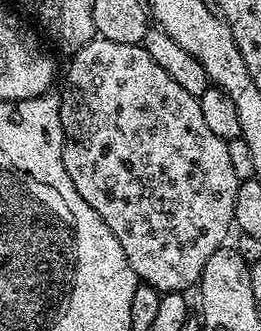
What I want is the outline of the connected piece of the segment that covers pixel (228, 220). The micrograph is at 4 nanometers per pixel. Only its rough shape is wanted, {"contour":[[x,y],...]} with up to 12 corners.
{"contour":[[143,44],[59,90],[62,163],[137,278],[184,293],[241,174]]}

